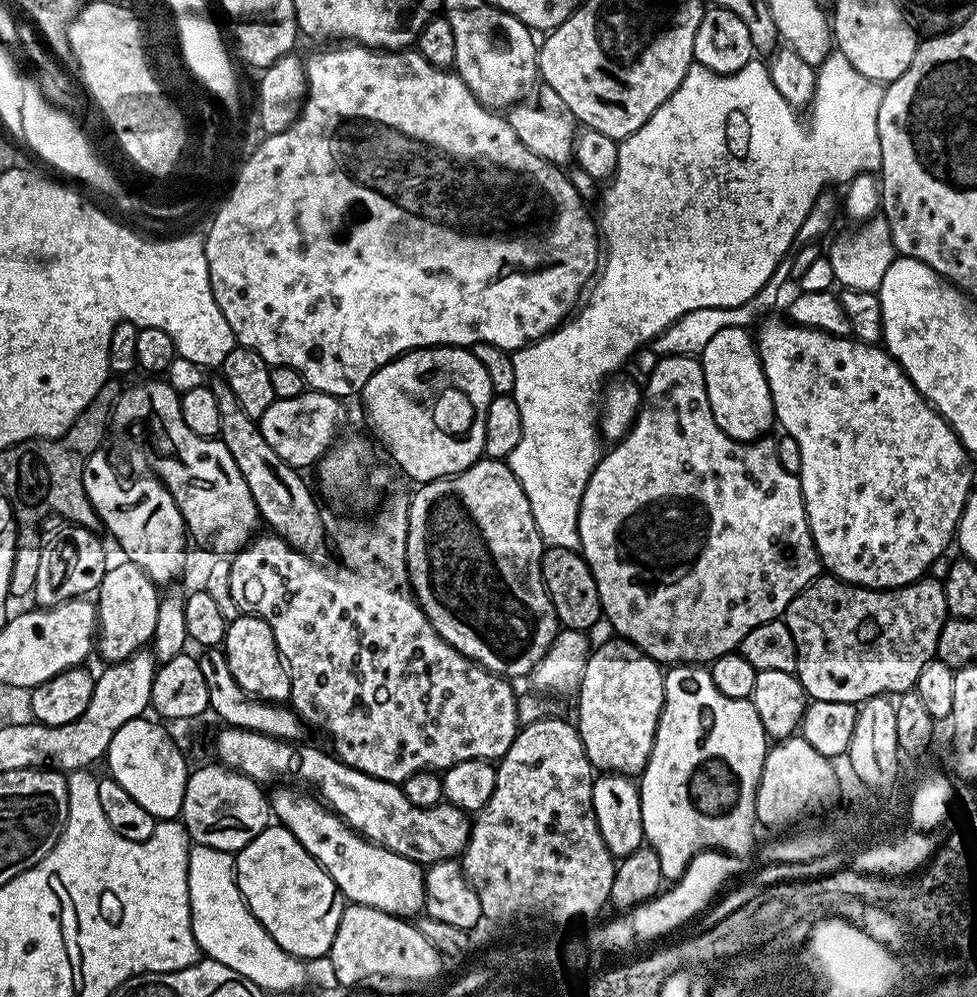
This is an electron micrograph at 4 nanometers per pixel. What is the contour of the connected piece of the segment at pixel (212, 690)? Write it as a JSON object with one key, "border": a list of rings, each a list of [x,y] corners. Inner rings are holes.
{"border":[[[210,648],[199,653],[198,659],[202,666],[202,678],[206,678],[206,694],[208,695],[208,707],[211,715],[216,715],[218,719],[229,728],[245,728],[251,732],[261,732],[267,736],[272,736],[276,740],[287,740],[289,742],[299,741],[299,736],[306,732],[306,725],[291,707],[285,706],[280,702],[269,702],[266,700],[257,700],[255,696],[249,696],[234,682],[230,674],[230,666],[226,662],[223,651],[220,648]]]}

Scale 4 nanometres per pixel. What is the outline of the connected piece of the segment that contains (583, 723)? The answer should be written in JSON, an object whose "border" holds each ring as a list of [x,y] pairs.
{"border":[[[611,639],[588,653],[574,723],[593,769],[636,778],[644,771],[654,746],[656,724],[664,705],[665,669],[629,640]]]}

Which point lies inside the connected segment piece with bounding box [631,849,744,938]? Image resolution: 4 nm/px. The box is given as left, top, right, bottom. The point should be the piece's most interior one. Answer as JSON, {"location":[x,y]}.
{"location":[692,894]}

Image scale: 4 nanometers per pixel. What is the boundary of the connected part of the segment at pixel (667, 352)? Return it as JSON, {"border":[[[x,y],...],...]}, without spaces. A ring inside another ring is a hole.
{"border":[[[791,255],[784,256],[782,262],[775,267],[774,274],[762,288],[752,298],[738,307],[702,307],[701,310],[692,310],[684,314],[682,318],[676,319],[671,326],[667,327],[662,334],[656,336],[650,348],[654,350],[657,357],[662,356],[698,356],[704,351],[706,343],[718,334],[719,330],[728,328],[753,327],[758,321],[767,317],[769,312],[778,302],[780,292],[787,282],[791,279],[793,270],[793,260]],[[754,323],[754,324],[753,324]],[[753,324],[753,325],[752,325]]]}

